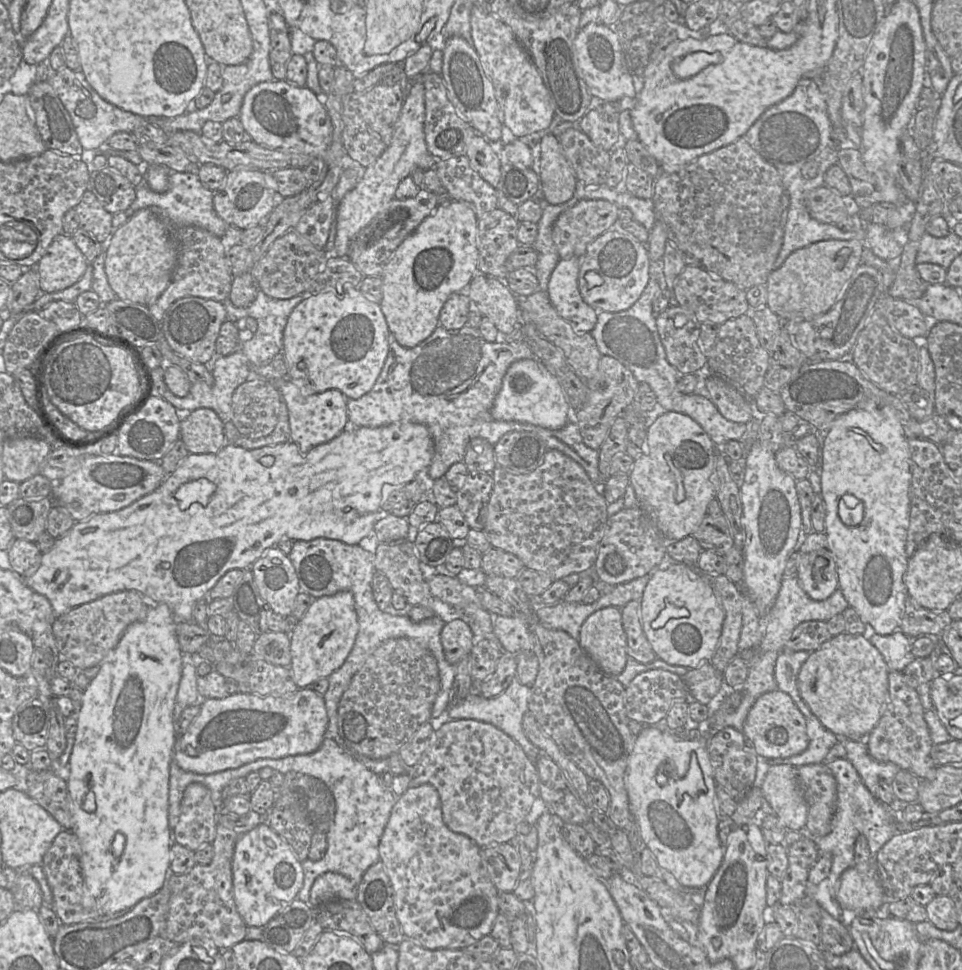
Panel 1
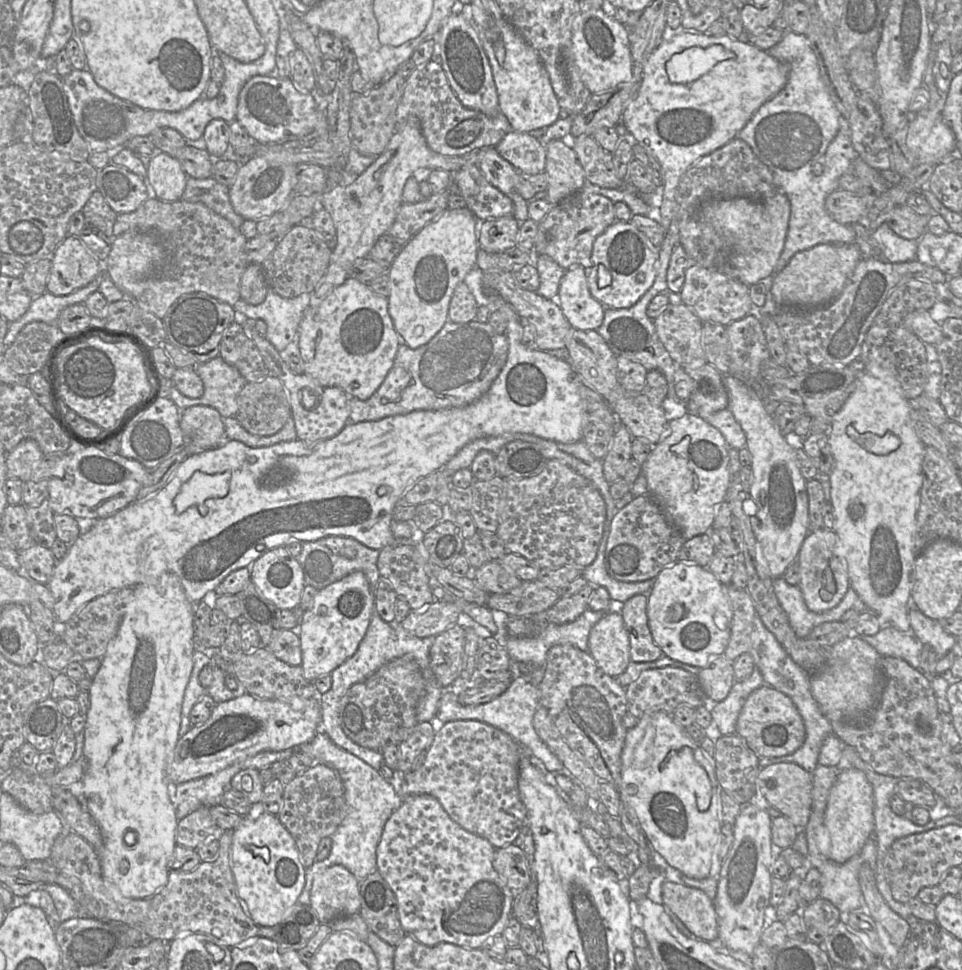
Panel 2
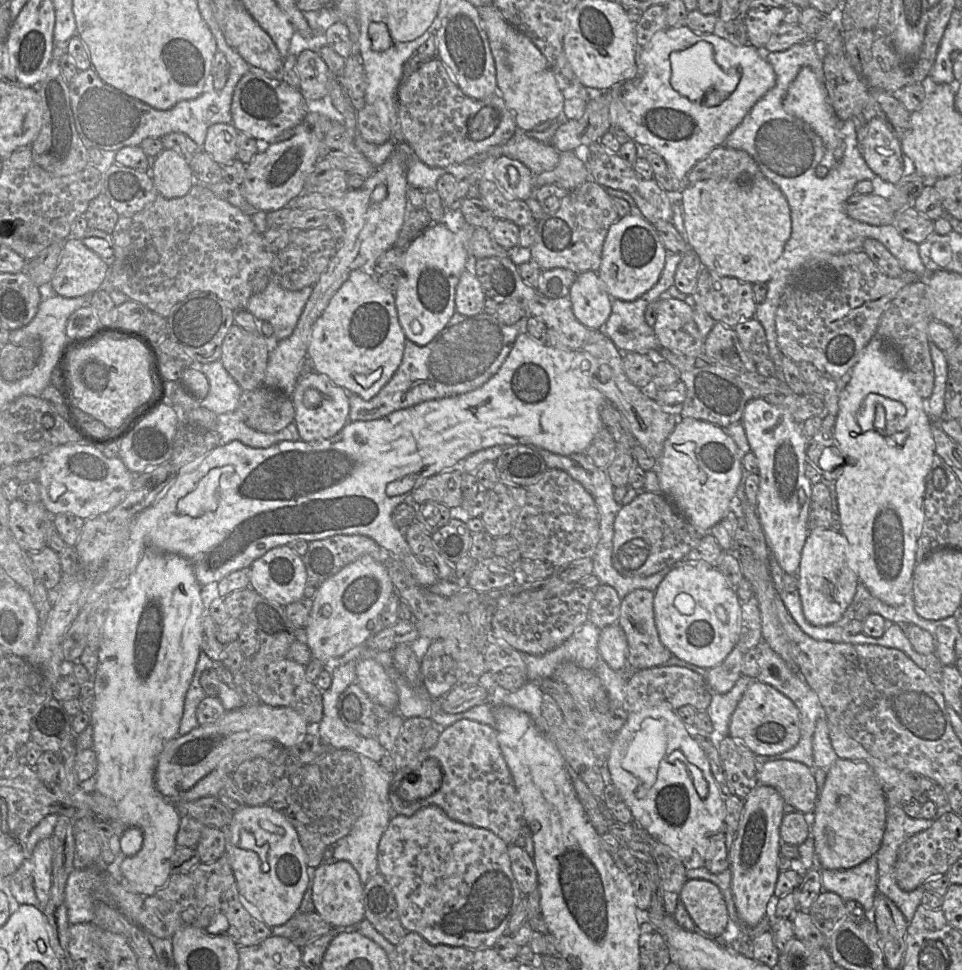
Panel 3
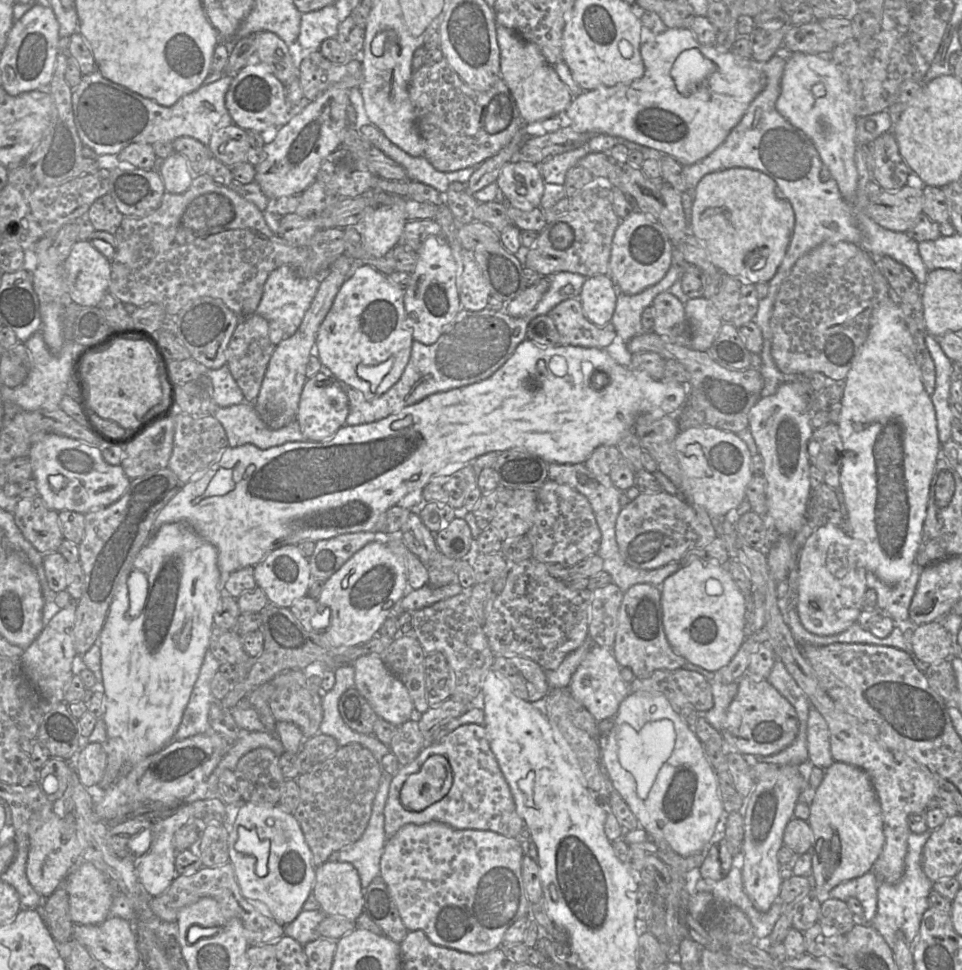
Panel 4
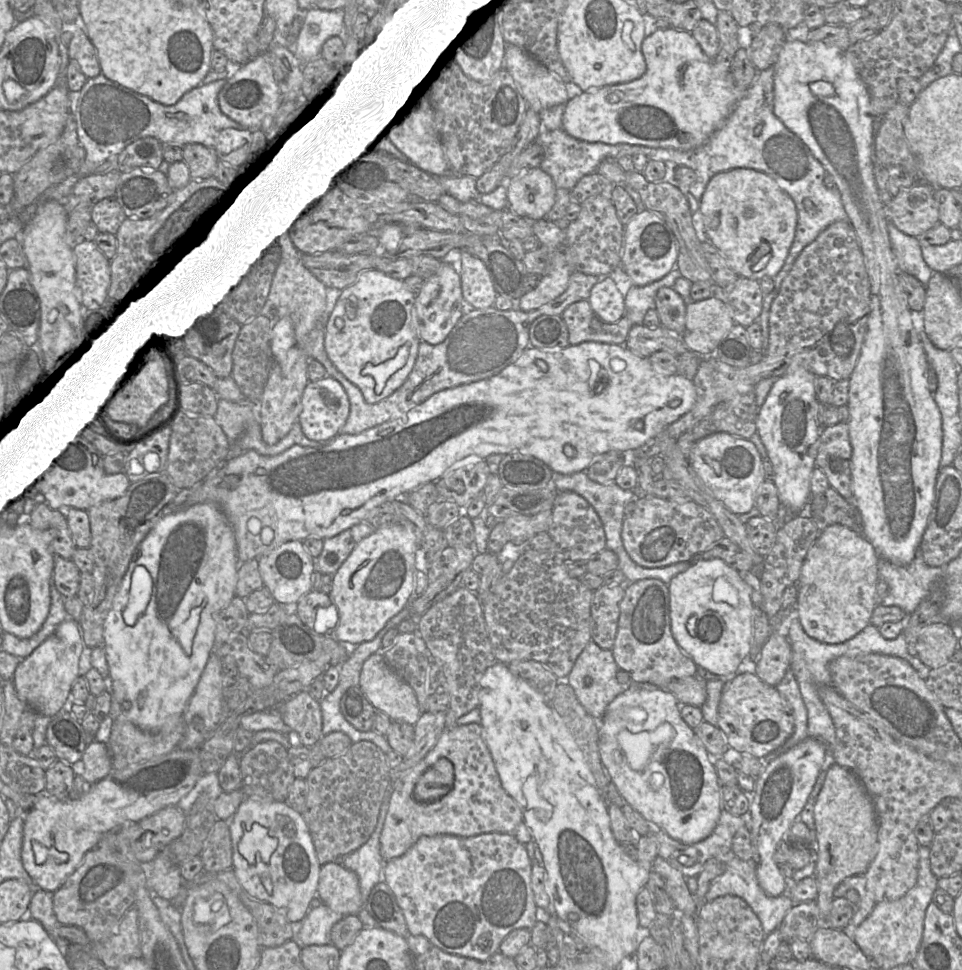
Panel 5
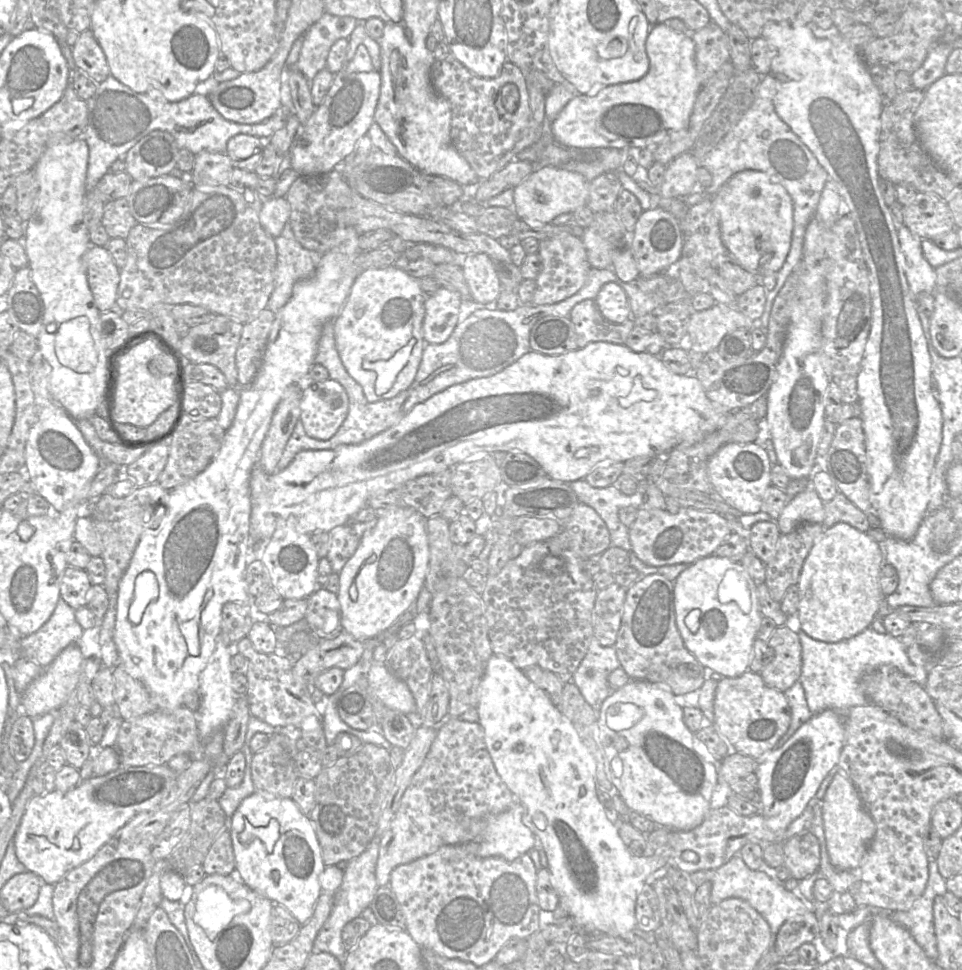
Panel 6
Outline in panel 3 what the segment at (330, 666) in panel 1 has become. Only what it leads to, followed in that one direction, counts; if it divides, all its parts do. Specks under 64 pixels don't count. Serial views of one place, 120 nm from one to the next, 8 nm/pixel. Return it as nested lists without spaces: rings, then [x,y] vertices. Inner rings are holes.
[[[370,555],[360,557],[320,584],[312,599],[306,627],[303,627],[306,631],[306,644],[312,653],[312,660],[305,667],[306,678],[310,682],[316,681],[328,660],[344,655],[351,649],[364,644],[374,633],[385,629],[380,623],[380,614],[393,592],[396,591],[384,564]]]

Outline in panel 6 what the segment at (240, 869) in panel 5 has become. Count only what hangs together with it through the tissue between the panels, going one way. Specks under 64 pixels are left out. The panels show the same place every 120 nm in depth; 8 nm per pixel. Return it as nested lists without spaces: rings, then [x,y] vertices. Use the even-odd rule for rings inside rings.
[[[255,791],[242,800],[233,816],[229,818],[227,829],[230,832],[235,857],[234,875],[240,878],[250,889],[268,898],[273,903],[279,903],[284,906],[301,926],[305,924],[311,918],[314,906],[322,893],[318,877],[326,867],[322,859],[321,846],[309,816],[300,811],[292,798],[270,796]],[[244,817],[254,827],[266,826],[271,819],[275,819],[279,823],[279,838],[271,853],[267,852],[263,842],[258,838],[252,839],[248,844],[239,841],[239,834],[245,827]]]

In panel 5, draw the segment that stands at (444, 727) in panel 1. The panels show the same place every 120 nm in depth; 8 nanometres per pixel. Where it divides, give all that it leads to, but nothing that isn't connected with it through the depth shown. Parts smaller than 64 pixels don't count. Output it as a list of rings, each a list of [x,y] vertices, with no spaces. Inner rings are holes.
[[[481,724],[447,727],[434,747],[405,775],[394,781],[394,791],[380,837],[384,861],[403,855],[421,836],[439,834],[473,837],[484,833],[514,834],[523,823],[523,813],[516,801],[502,787],[491,753],[483,739]],[[439,758],[447,758],[454,768],[451,790],[433,802],[418,802],[413,796],[420,776]]]

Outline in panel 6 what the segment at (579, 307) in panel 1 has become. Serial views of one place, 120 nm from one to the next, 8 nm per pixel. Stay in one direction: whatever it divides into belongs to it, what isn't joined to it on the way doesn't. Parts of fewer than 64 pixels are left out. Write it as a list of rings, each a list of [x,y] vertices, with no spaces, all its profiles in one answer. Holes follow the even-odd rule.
[[[608,282],[600,289],[595,303],[603,317],[611,323],[621,324],[632,315],[627,294],[614,282]]]

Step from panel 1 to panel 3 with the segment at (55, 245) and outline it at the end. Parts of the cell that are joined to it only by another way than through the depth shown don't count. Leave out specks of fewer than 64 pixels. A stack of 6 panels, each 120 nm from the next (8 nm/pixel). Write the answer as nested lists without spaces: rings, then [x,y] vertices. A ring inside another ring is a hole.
[[[71,235],[64,242],[50,283],[55,292],[63,297],[91,295],[104,287],[109,269],[110,262],[85,246],[81,239]]]

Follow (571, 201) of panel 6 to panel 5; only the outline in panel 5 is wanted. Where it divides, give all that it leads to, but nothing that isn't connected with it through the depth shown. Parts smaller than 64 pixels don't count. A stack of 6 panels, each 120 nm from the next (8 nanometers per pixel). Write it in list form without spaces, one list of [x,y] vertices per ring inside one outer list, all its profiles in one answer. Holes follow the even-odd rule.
[[[541,168],[525,171],[506,182],[508,208],[518,216],[537,221],[546,217],[555,202],[556,186]]]

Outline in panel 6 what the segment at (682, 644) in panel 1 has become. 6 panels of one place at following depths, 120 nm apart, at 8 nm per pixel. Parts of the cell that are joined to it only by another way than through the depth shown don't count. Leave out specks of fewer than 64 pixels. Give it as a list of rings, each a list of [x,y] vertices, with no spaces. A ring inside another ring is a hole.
[[[710,555],[697,559],[687,569],[680,573],[680,575],[674,581],[674,608],[676,625],[683,639],[684,645],[703,667],[708,667],[718,675],[729,678],[739,677],[748,670],[749,662],[752,656],[754,639],[760,627],[763,616],[759,609],[757,585],[740,562],[733,562],[726,557],[720,557],[715,555]]]

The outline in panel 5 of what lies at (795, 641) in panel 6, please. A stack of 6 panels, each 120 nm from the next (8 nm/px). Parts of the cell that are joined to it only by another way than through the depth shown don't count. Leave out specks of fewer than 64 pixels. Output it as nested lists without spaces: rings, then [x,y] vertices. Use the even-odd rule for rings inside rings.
[[[773,632],[763,644],[755,664],[755,674],[775,687],[790,669],[792,648],[787,637]]]

